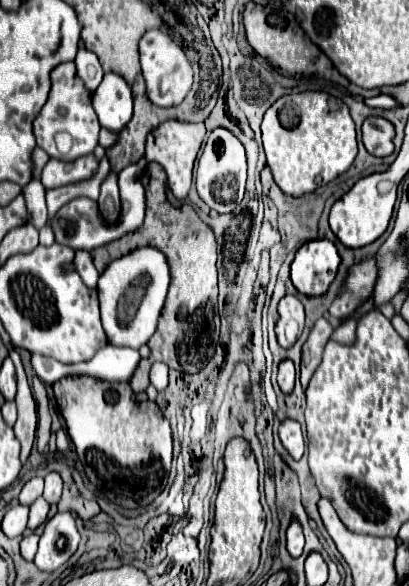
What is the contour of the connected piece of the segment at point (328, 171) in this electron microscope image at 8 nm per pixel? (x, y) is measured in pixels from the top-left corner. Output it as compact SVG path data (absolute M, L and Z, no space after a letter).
M298 92L278 98L272 108L266 110L262 120L262 142L274 180L286 194L302 196L314 192L350 168L356 158L356 130L342 100L326 92Z

